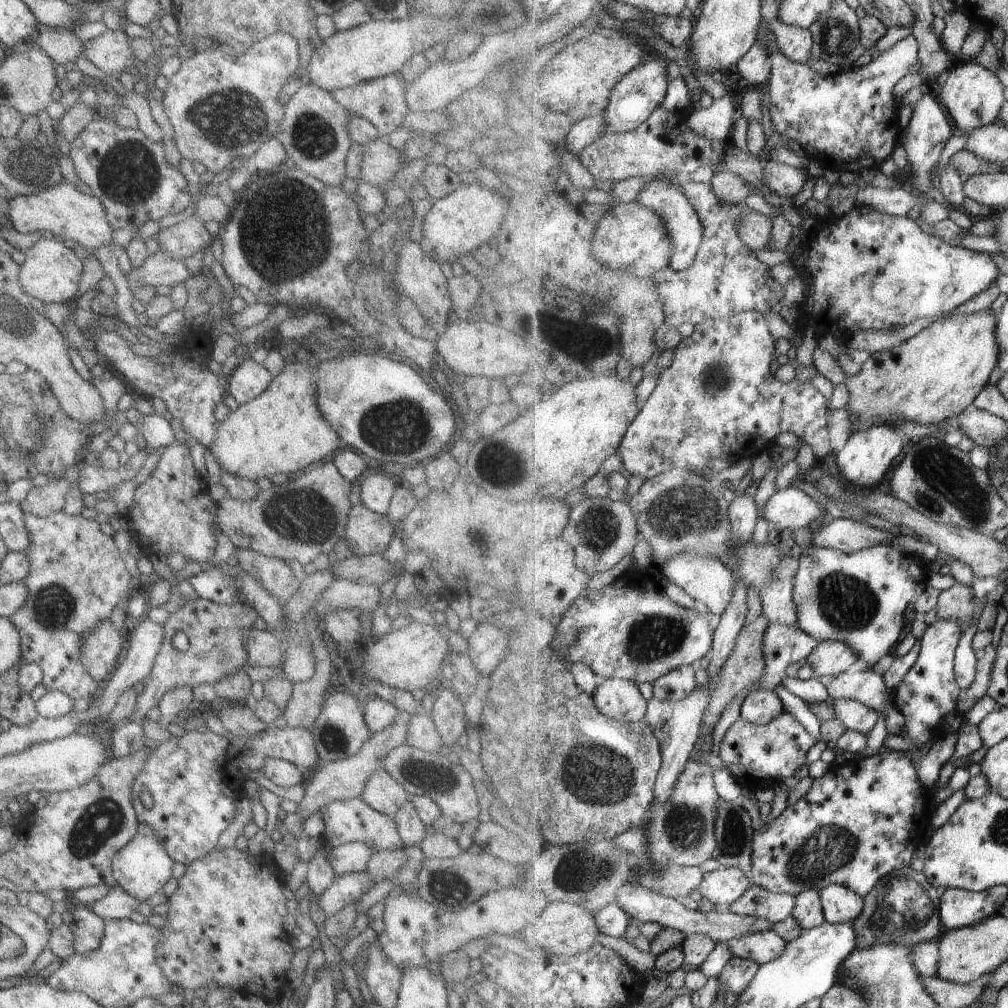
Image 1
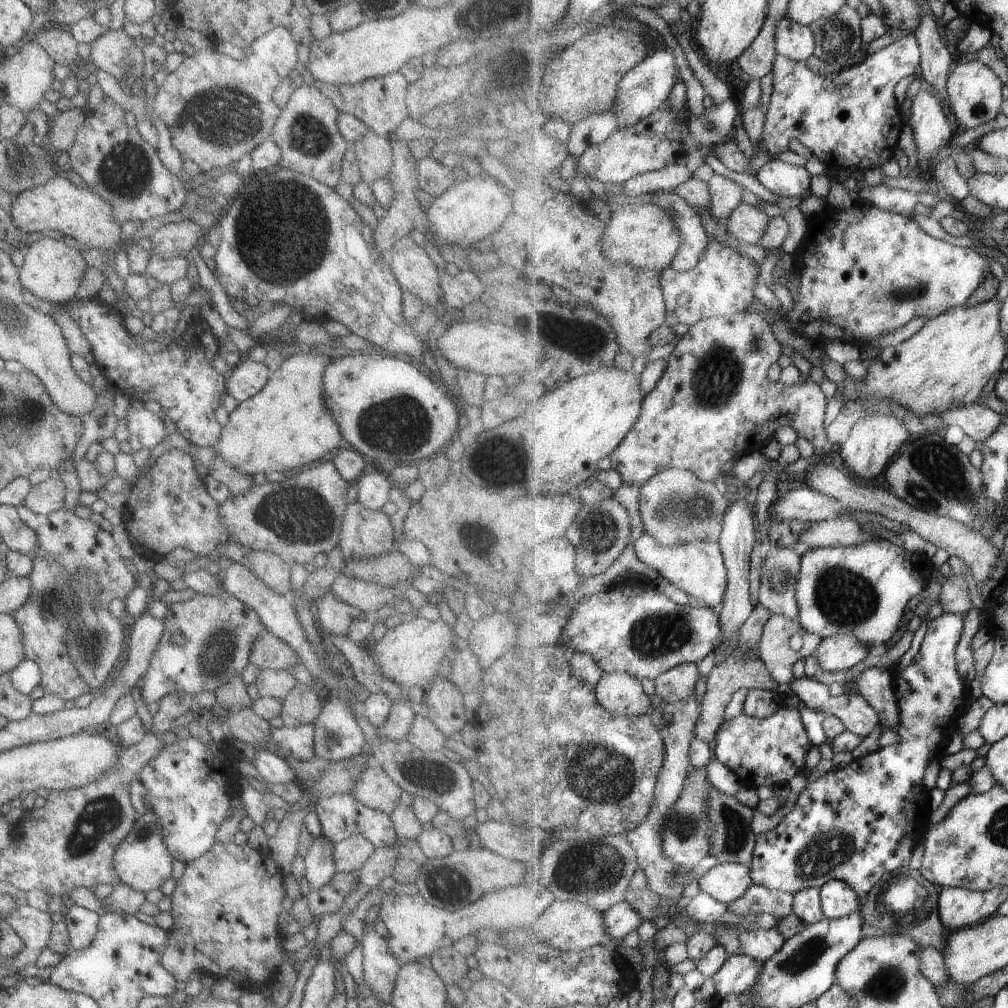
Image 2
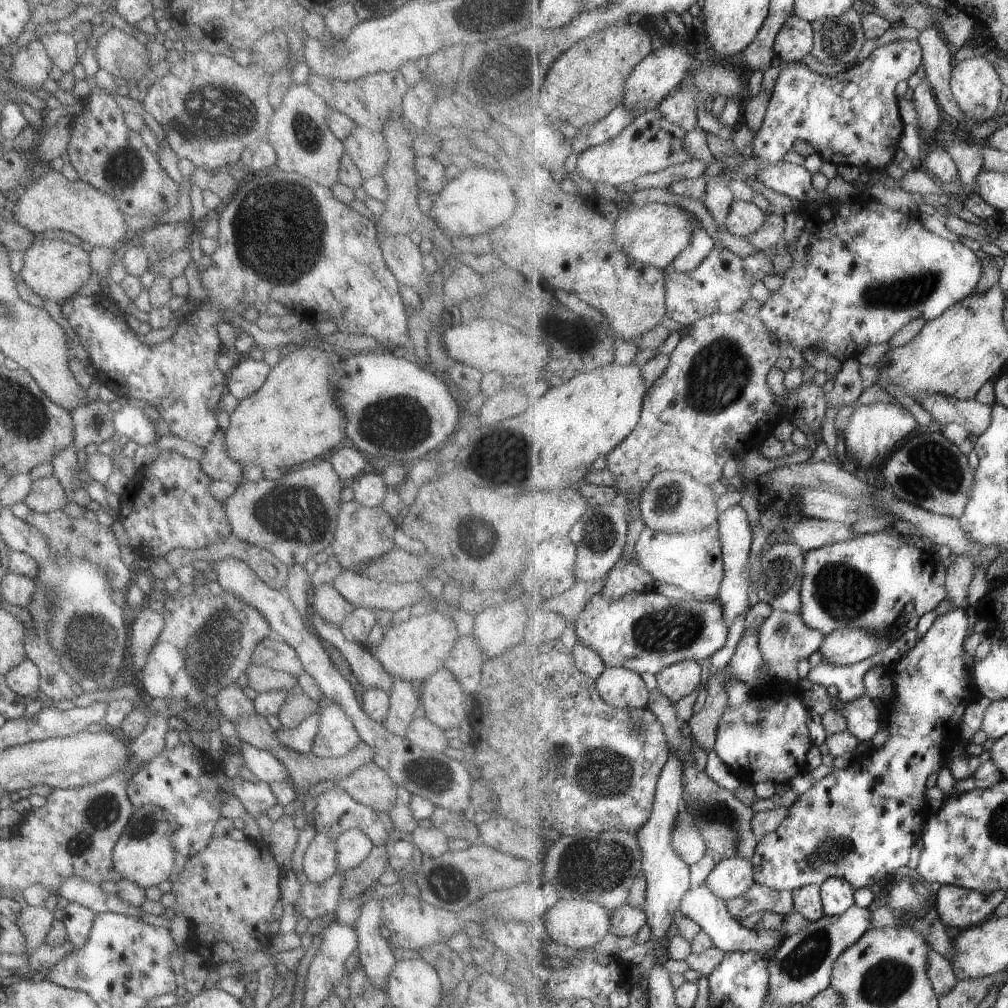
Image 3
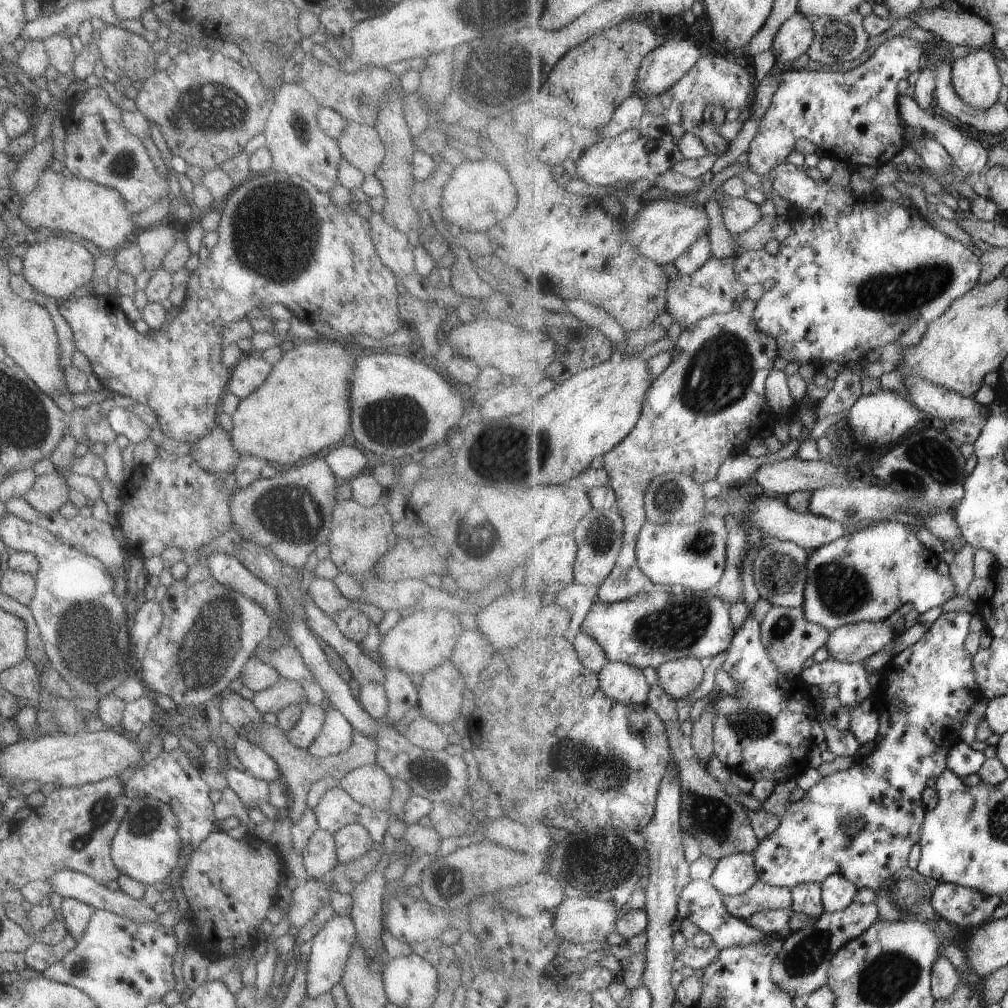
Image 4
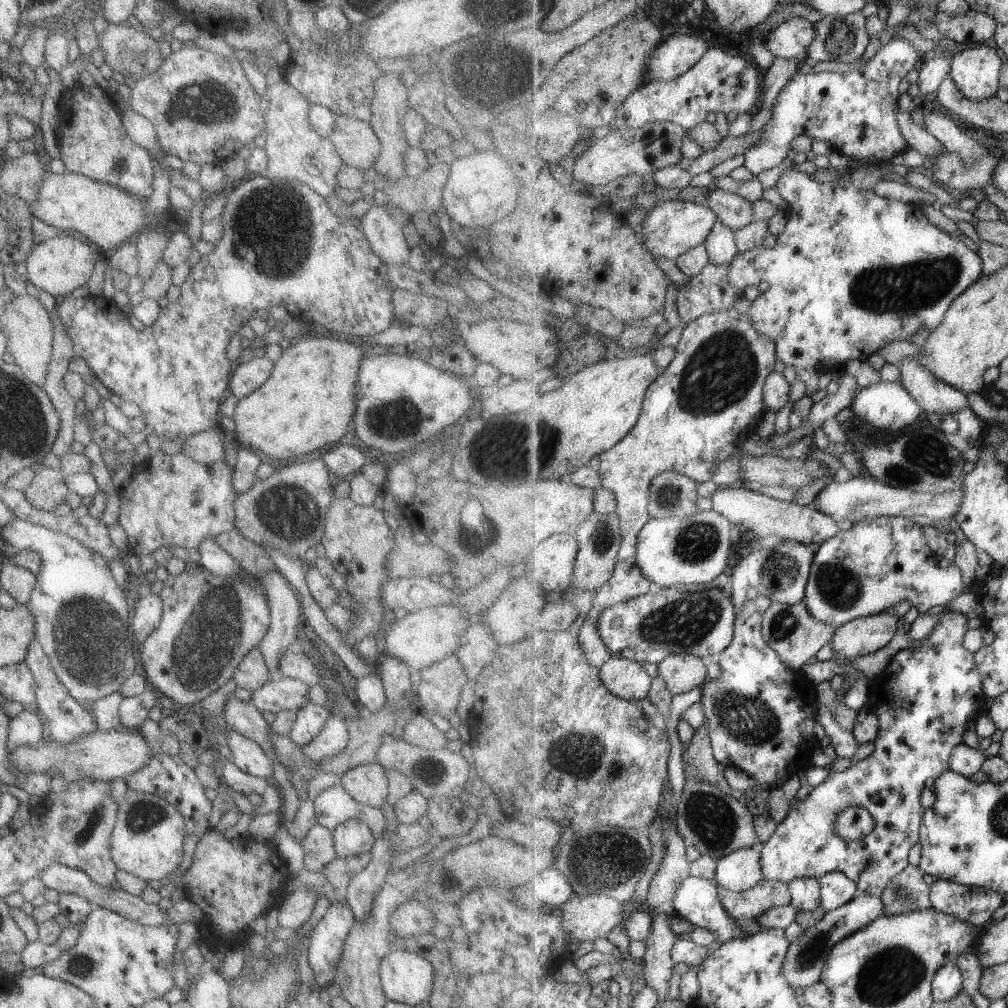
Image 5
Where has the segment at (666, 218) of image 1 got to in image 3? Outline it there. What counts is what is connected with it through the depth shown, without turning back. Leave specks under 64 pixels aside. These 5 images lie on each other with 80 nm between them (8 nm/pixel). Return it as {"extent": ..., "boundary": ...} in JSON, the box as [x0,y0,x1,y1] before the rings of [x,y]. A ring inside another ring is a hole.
{"extent":[672,225,717,273],"boundary":[[[697,225],[692,234],[690,245],[672,262],[673,268],[682,273],[695,270],[717,245],[702,225]]]}

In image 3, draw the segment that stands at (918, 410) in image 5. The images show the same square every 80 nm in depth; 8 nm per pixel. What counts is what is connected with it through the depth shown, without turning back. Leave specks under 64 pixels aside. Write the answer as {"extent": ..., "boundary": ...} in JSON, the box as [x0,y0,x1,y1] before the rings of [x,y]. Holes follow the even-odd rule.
{"extent":[844,402,920,467],"boundary":[[[876,402],[872,405],[862,406],[854,412],[850,420],[844,437],[845,450],[849,452],[852,459],[866,467],[870,467],[875,462],[886,462],[887,456],[896,451],[897,444],[903,442],[917,426],[920,426],[918,420],[899,402]]]}

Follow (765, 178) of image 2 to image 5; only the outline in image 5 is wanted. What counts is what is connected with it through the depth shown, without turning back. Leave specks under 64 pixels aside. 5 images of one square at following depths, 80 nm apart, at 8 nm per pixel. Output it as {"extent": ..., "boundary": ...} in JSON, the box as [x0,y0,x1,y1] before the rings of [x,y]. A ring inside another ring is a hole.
{"extent":[730,167,983,373],"boundary":[[[793,167],[783,171],[775,187],[788,203],[784,231],[777,236],[777,244],[773,248],[759,246],[751,251],[739,251],[737,257],[730,264],[730,282],[735,288],[742,291],[747,286],[757,286],[764,281],[769,284],[769,288],[763,294],[753,302],[745,304],[744,313],[752,320],[755,330],[759,334],[767,336],[775,342],[778,359],[787,366],[793,366],[797,370],[815,369],[820,373],[830,372],[836,367],[845,368],[849,362],[878,353],[893,342],[910,341],[923,328],[929,328],[933,332],[943,324],[947,312],[958,297],[966,293],[983,275],[983,260],[978,251],[972,250],[965,242],[962,242],[961,238],[955,238],[951,234],[939,230],[939,226],[935,226],[935,222],[927,220],[927,216],[923,214],[919,205],[882,198],[874,190],[858,189],[847,177],[839,178],[833,182],[818,182],[817,179],[811,178],[811,175],[807,176]]]}

